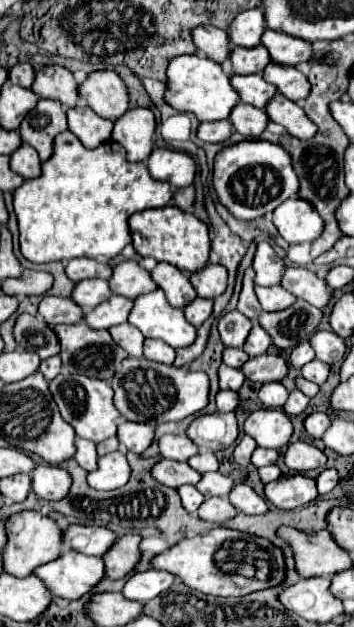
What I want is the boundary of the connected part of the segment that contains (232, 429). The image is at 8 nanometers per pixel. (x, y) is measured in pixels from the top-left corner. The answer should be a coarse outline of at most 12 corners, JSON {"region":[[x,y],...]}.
{"region":[[234,413],[196,417],[186,435],[200,451],[230,447]]}

